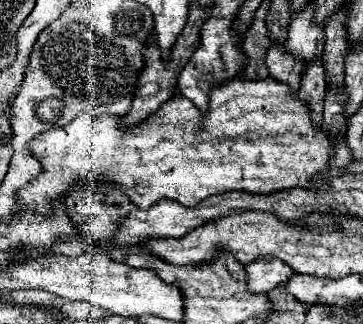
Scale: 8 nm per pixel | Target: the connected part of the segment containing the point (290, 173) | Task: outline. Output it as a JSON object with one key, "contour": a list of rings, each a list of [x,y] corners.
{"contour":[[[272,78],[248,82],[230,80],[214,86],[208,94],[210,104],[202,112],[192,100],[184,96],[174,96],[164,102],[154,116],[146,118],[134,128],[120,132],[122,116],[78,116],[70,124],[40,134],[30,148],[34,156],[44,162],[44,172],[30,186],[20,190],[22,208],[34,210],[36,214],[50,212],[50,200],[62,198],[76,182],[96,184],[98,180],[108,180],[126,188],[130,200],[146,210],[156,202],[170,198],[182,206],[198,206],[202,200],[214,194],[226,194],[234,190],[244,190],[252,194],[272,194],[286,190],[288,186],[302,186],[314,174],[330,172],[328,158],[332,154],[332,138],[322,130],[314,128],[310,122],[310,110],[298,102],[294,94],[288,94],[288,86],[274,82]]]}

